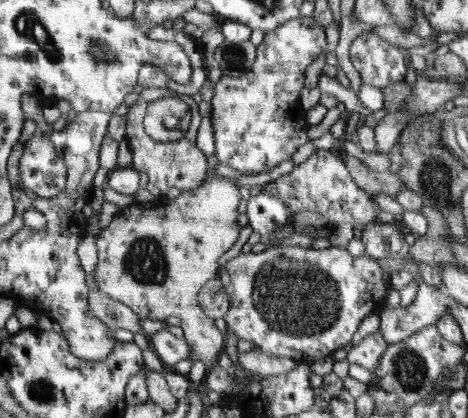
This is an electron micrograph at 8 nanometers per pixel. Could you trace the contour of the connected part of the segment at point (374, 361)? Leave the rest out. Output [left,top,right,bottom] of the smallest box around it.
[345,328,389,373]

